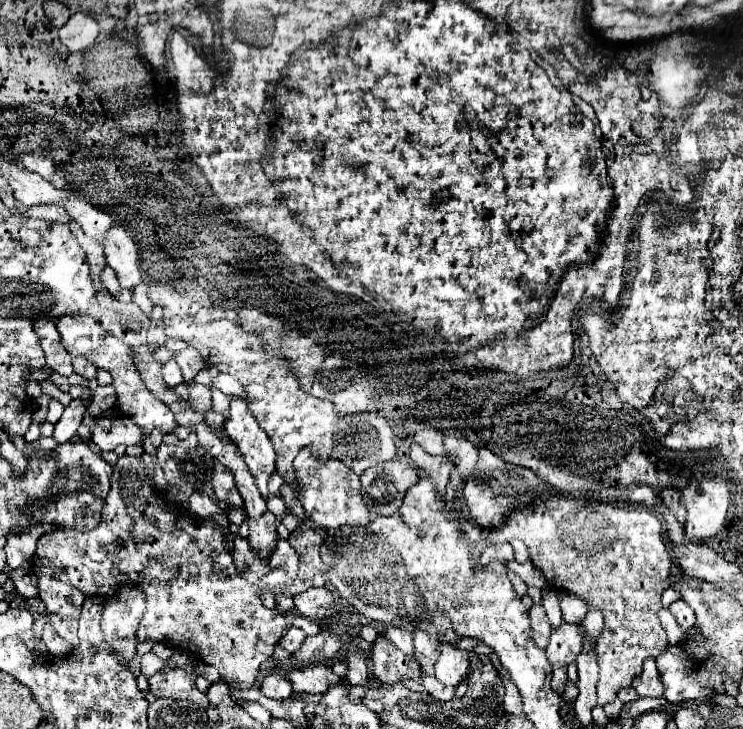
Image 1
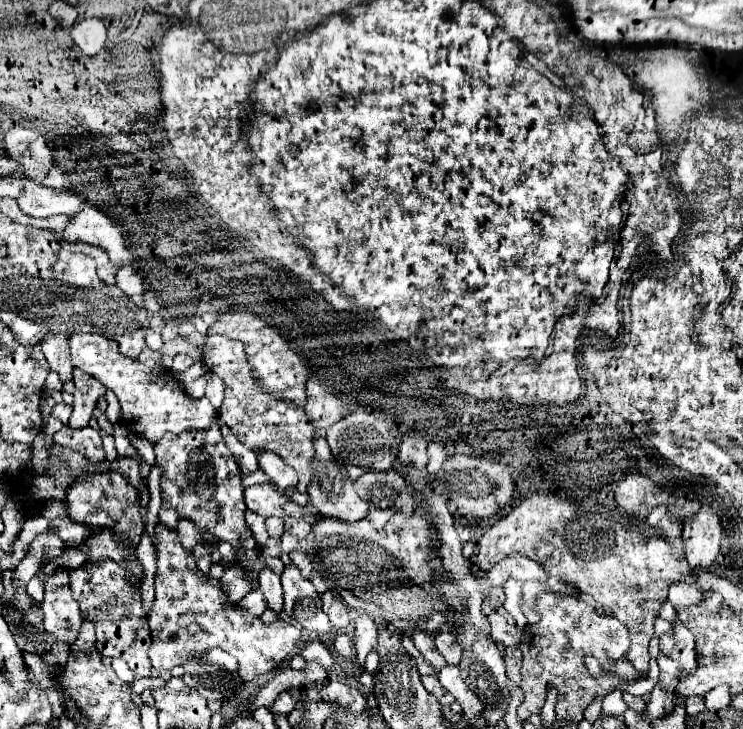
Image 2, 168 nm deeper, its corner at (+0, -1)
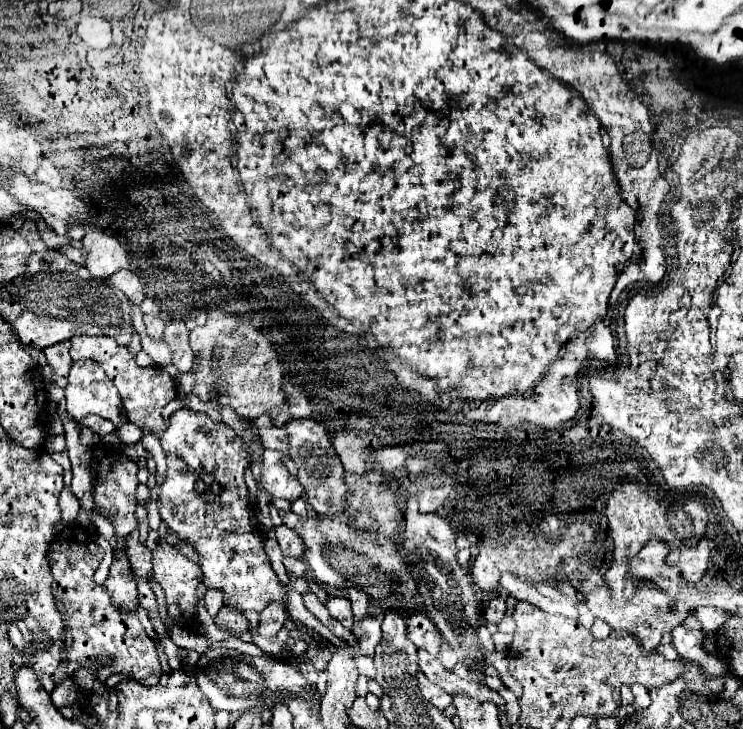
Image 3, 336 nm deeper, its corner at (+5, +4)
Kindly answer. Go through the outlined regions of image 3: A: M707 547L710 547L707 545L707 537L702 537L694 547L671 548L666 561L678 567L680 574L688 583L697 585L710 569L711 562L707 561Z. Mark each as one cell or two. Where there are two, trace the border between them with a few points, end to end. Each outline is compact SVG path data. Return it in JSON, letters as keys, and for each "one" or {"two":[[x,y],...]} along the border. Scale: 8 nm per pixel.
{"A":"one"}

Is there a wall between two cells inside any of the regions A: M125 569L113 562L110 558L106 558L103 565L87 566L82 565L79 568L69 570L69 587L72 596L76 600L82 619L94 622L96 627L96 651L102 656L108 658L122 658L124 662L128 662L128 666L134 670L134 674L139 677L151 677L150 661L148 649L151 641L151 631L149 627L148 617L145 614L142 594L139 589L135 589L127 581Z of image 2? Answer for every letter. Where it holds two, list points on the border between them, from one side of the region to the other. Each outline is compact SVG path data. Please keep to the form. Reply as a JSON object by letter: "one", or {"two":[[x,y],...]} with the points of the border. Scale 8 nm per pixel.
{"A":"one"}

